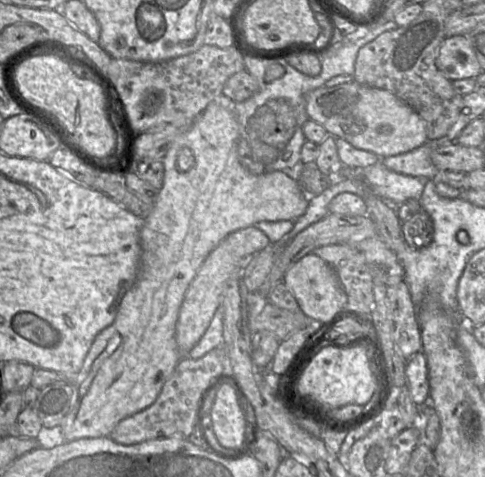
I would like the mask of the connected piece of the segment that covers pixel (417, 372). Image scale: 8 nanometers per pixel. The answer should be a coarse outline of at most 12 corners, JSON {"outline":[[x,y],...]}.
{"outline":[[420,351],[405,375],[414,403],[430,397],[427,359]]}

